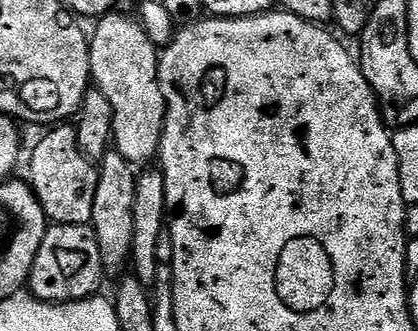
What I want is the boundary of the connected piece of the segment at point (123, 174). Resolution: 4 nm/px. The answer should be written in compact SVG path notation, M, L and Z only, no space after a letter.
M109 150L99 161L97 169L97 185L95 186L95 210L93 211L92 229L99 242L101 267L106 273L120 273L121 267L131 260L131 238L135 230L135 186L137 176L134 165L129 163L123 154Z

